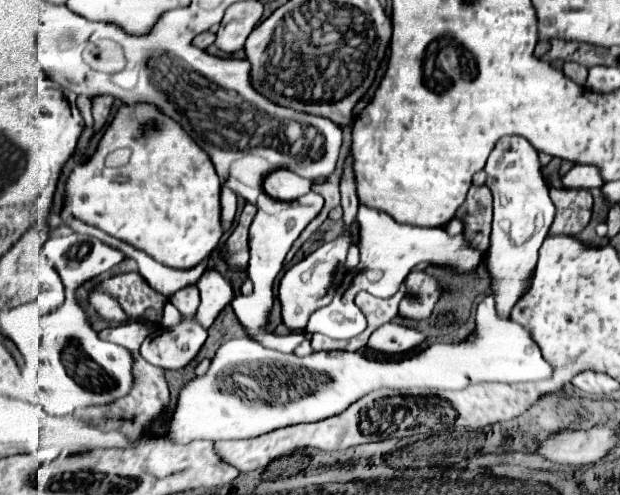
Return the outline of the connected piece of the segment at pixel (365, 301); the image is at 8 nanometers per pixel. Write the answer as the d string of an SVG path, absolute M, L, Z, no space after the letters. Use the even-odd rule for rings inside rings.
M403 281L398 293L390 299L378 299L378 297L372 297L370 293L364 293L364 291L356 295L356 305L364 311L364 315L368 319L366 333L378 329L380 325L392 321L398 315L398 303L400 303L400 299L405 296L406 292L406 284Z

